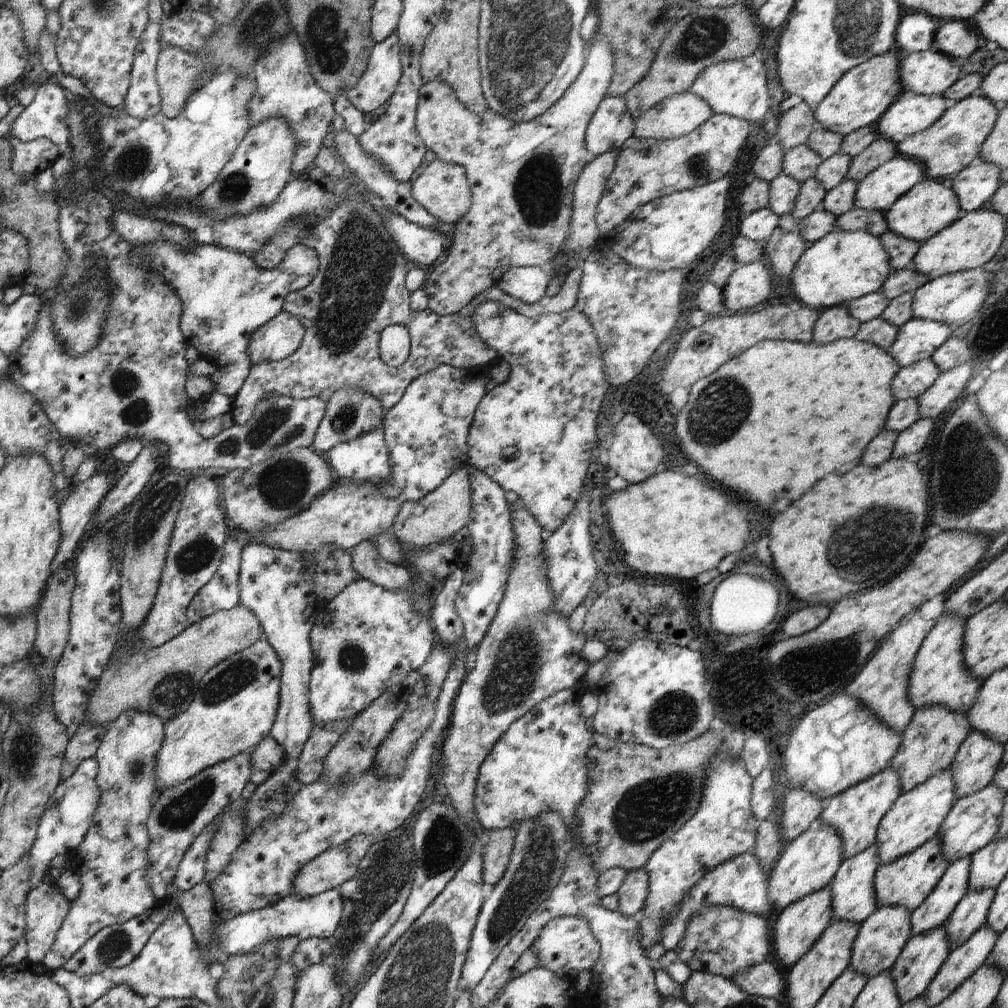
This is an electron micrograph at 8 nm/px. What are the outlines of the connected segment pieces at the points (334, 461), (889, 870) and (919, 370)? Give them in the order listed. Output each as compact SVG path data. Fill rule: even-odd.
M383 424L356 438L339 442L327 454L331 466L342 478L381 484L389 477L389 448Z
M936 836L920 845L920 848L917 848L916 851L897 858L890 864L880 865L874 875L873 882L877 908L901 906L907 908L911 914L936 888L941 876L947 871L949 864L941 851L941 840L939 836Z
M924 359L901 367L891 382L891 391L896 401L917 399L928 390L942 374L939 366L932 359Z

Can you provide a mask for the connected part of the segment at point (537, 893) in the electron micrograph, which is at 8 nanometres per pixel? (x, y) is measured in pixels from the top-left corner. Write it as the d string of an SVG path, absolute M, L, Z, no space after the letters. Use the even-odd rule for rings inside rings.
M546 809L535 819L520 822L516 830L510 862L503 877L495 884L488 899L483 901L461 970L459 986L472 992L484 978L493 960L513 936L526 924L532 913L544 902L560 882L564 863L569 854L569 832L558 811Z

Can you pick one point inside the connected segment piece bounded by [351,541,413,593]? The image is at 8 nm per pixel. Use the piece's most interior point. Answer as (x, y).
(367, 561)

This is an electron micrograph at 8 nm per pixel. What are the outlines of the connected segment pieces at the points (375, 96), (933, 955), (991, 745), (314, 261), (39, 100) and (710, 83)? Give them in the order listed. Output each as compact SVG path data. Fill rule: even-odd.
M390 36L382 42L375 43L369 53L364 74L358 79L356 86L346 92L346 98L348 98L354 108L368 115L372 110L376 110L376 108L382 106L394 94L399 80L402 78L402 73L399 38Z
M945 925L908 939L908 942L904 945L904 950L902 950L897 961L889 970L889 975L894 981L896 994L901 1006L908 1001L918 998L920 995L924 996L925 990L948 958L949 952Z
M972 730L962 741L950 765L955 798L977 793L993 782L1004 752L1004 745Z
M160 239L151 243L142 243L134 247L145 251L143 260L155 269L163 281L170 285L182 301L182 316L180 328L187 346L193 346L201 354L222 371L222 376L216 386L219 393L234 398L242 383L249 375L252 366L246 354L246 347L250 342L250 335L263 324L272 320L283 311L283 304L288 293L306 288L319 269L318 253L306 245L296 243L286 251L279 267L264 269L258 266L250 256L220 245L205 245L196 243L189 251L184 252L180 245Z
M52 78L46 83L40 83L36 86L36 94L32 104L27 106L24 112L11 124L10 133L22 142L47 138L58 147L60 155L66 155L70 158L71 144L69 143L69 128L67 125L68 106L66 92L55 79Z
M754 54L740 60L720 61L705 68L693 80L689 91L707 102L714 115L730 115L750 122L762 122L773 104L766 85L766 68Z

